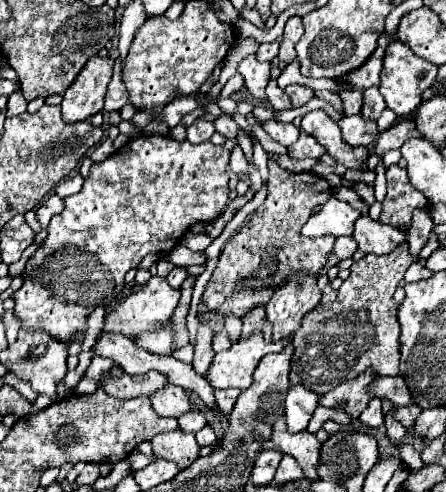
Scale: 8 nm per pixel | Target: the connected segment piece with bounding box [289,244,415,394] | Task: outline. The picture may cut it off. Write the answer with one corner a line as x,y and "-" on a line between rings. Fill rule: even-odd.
401,244
387,256
375,256
365,254
359,262
353,262
351,276
341,284
337,300
331,304
319,304
309,314
303,316
297,332
291,336
291,344
295,348
291,356
291,372
289,380
291,386
303,384
307,390
315,394
327,394
335,384
341,384
345,380
355,378
365,368
373,368
381,376
397,376
399,374
399,322
397,322
397,304
393,300
393,292
397,290
399,282
405,276
405,270
409,264
413,264
415,258
409,254
407,244

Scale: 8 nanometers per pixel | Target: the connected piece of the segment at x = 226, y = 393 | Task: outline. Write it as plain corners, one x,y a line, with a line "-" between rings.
231,388
231,390
215,390
215,400
217,400
217,408
223,412
223,414
229,414
235,406
235,400
241,392
237,388

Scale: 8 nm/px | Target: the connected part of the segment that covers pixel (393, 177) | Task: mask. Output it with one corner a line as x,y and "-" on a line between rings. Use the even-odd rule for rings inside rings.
399,166
387,168
387,196
383,200
383,210
379,222
391,224
395,228
411,228
413,210
429,210
429,200
413,188
407,172

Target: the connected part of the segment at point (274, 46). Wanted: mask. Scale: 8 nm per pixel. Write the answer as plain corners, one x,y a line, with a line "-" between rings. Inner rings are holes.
271,42
271,44
261,44
259,50
257,50
257,58
259,60
265,60
265,62
271,62
275,56
277,56
277,50
279,50
279,42

